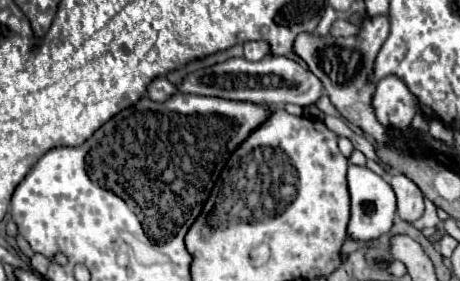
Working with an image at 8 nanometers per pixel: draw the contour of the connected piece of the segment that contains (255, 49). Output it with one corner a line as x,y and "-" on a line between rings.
248,42
248,44
244,44
244,56
250,62
258,62
266,54
268,54
268,44
264,44
264,42

